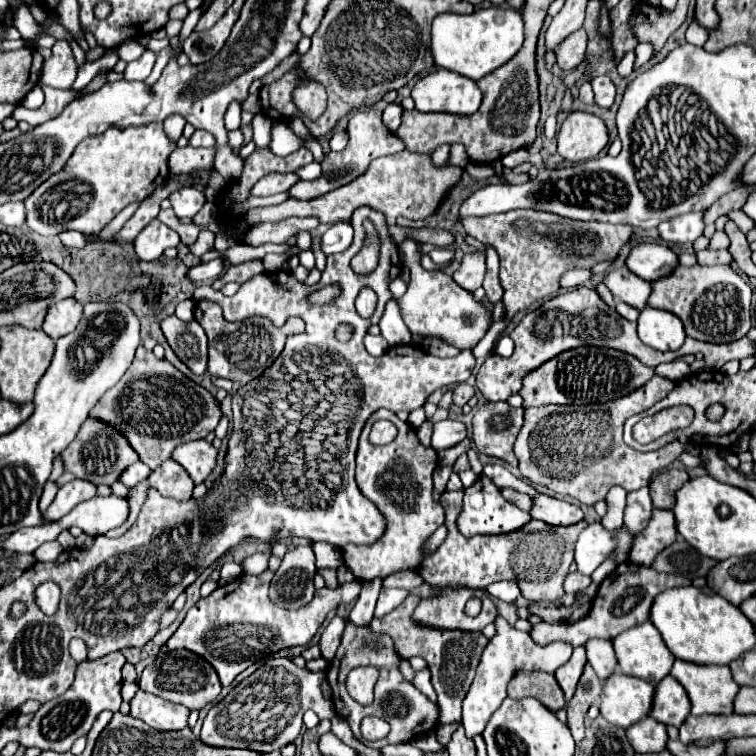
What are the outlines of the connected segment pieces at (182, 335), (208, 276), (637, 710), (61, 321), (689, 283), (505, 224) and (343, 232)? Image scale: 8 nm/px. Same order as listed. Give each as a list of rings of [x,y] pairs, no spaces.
[[[168,316],[162,320],[162,332],[164,332],[170,348],[176,352],[176,356],[194,374],[206,372],[206,362],[208,362],[206,334],[196,320],[182,322],[176,316]]]
[[[224,258],[202,262],[194,268],[190,268],[188,276],[190,276],[190,280],[216,280],[224,272],[224,264],[226,264]]]
[[[614,672],[604,680],[600,714],[614,726],[630,728],[650,712],[652,698],[654,686],[650,682]]]
[[[66,298],[48,308],[42,328],[52,340],[58,340],[70,334],[78,326],[80,318],[82,318],[82,304],[76,298]]]
[[[676,266],[674,272],[652,280],[650,286],[652,294],[646,304],[650,308],[660,308],[676,314],[684,324],[686,336],[690,338],[712,344],[726,344],[744,338],[750,330],[752,288],[730,266]]]
[[[532,208],[510,210],[486,218],[466,218],[462,224],[472,238],[492,246],[500,256],[500,284],[504,288],[502,300],[506,304],[508,318],[514,318],[522,310],[536,310],[557,295],[560,290],[558,280],[566,270],[592,268],[598,262],[616,258],[618,250],[632,236],[632,228],[628,224],[578,222]]]
[[[337,222],[321,237],[321,250],[326,256],[346,250],[353,241],[353,227],[348,222]]]

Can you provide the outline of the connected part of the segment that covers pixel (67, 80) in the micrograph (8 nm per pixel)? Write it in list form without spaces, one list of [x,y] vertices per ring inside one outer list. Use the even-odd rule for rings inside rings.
[[[56,42],[52,48],[52,56],[42,64],[38,84],[68,90],[74,80],[76,80],[76,64],[74,62],[70,62],[70,64],[60,62],[60,42]]]

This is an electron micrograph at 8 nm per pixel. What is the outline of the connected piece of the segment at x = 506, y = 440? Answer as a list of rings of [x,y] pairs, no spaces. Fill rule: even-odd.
[[[488,402],[478,408],[472,418],[476,450],[516,466],[518,460],[512,446],[522,428],[522,414],[522,408],[512,408],[506,402]]]

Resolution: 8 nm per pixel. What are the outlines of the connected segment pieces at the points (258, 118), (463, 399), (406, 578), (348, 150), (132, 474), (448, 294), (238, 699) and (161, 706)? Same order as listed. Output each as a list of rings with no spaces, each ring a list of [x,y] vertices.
[[[257,113],[251,126],[253,129],[253,140],[256,148],[268,148],[270,143],[270,130],[273,120],[267,117],[264,113]]]
[[[462,382],[462,384],[458,384],[454,388],[454,404],[456,406],[464,406],[472,396],[474,396],[474,388],[470,384],[466,384],[466,382]]]
[[[406,570],[392,574],[383,580],[382,588],[404,588],[409,591],[415,589],[424,582],[422,576],[415,571]]]
[[[364,108],[364,110],[354,112],[350,116],[350,122],[348,122],[348,134],[350,134],[350,142],[342,152],[324,154],[324,160],[320,162],[320,166],[322,166],[320,178],[310,180],[310,182],[308,180],[298,180],[296,186],[320,182],[320,186],[322,186],[320,192],[324,192],[324,182],[352,182],[354,178],[358,178],[360,174],[366,172],[366,168],[370,166],[370,162],[374,158],[380,158],[380,156],[386,156],[386,154],[396,154],[396,152],[402,152],[406,148],[402,144],[402,140],[384,126],[382,112],[378,108]]]
[[[134,462],[134,464],[130,464],[130,466],[120,474],[118,480],[120,480],[122,484],[126,484],[126,486],[132,486],[132,484],[144,480],[148,474],[150,474],[150,470],[146,468],[146,464],[142,464],[142,462]]]
[[[412,240],[402,242],[400,256],[404,264],[410,268],[410,282],[408,282],[406,294],[398,298],[398,306],[400,306],[400,316],[412,334],[412,344],[420,344],[418,340],[426,340],[426,338],[438,338],[442,342],[456,346],[458,350],[474,348],[486,336],[492,324],[490,310],[482,306],[482,302],[476,300],[472,292],[466,292],[464,288],[460,288],[452,280],[452,276],[424,270],[420,266],[422,254],[416,242]]]
[[[270,658],[256,672],[252,672],[246,680],[242,680],[238,686],[234,686],[224,700],[220,700],[216,706],[210,708],[210,712],[202,724],[200,740],[208,746],[248,748],[248,750],[256,750],[260,754],[280,750],[298,738],[298,734],[302,730],[302,716],[306,710],[314,710],[318,716],[328,718],[328,720],[336,714],[334,706],[328,700],[324,700],[324,696],[322,696],[322,690],[320,690],[322,680],[324,678],[316,678],[316,672],[310,672],[308,668],[298,668],[288,658]]]
[[[138,690],[130,700],[130,716],[146,722],[154,730],[182,730],[186,728],[190,710],[170,704],[154,694]]]

